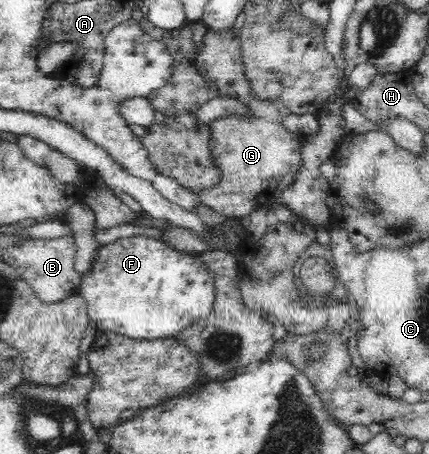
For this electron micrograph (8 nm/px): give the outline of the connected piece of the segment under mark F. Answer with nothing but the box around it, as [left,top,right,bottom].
[76,234,216,340]

